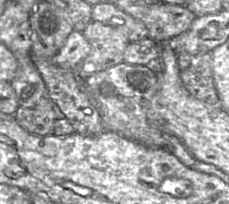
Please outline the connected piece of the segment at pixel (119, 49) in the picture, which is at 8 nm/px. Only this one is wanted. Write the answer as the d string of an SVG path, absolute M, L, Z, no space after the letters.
M92 20L82 34L90 43L91 51L76 65L75 73L78 77L85 80L96 72L123 62L124 52L130 42L121 31Z

